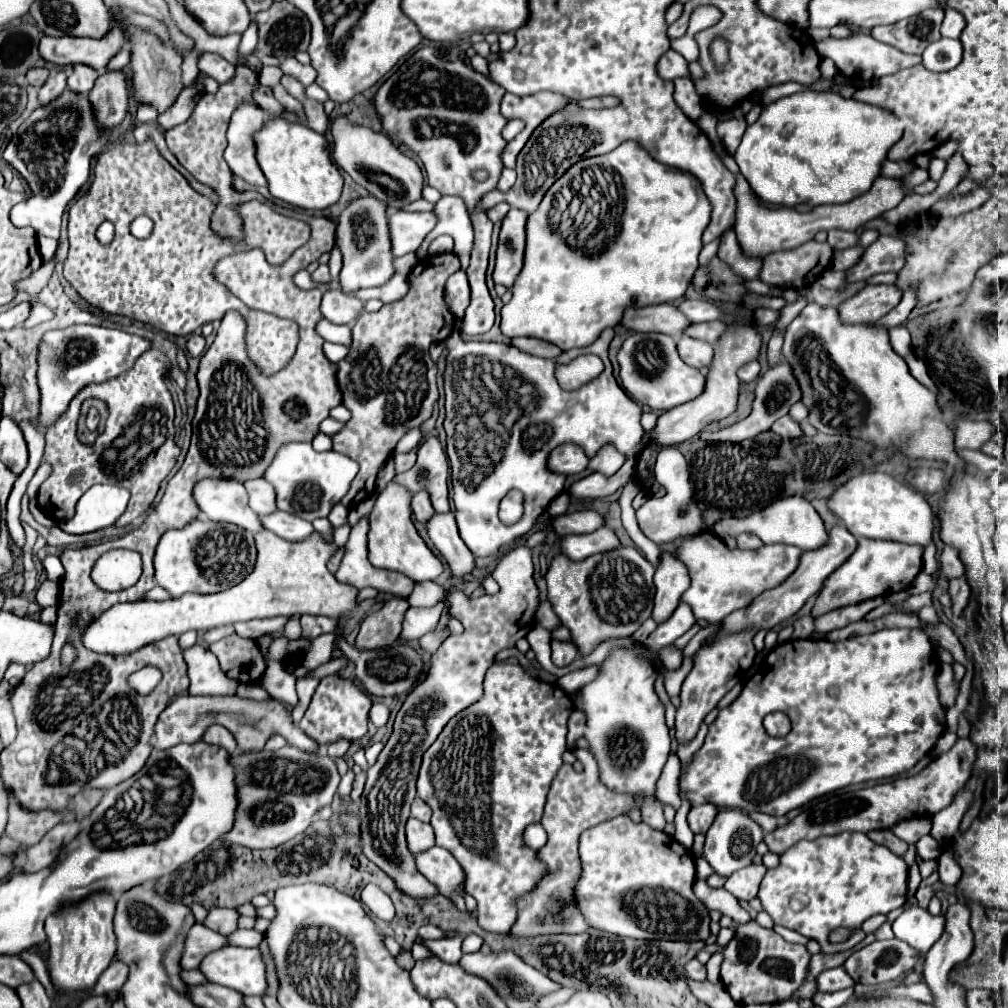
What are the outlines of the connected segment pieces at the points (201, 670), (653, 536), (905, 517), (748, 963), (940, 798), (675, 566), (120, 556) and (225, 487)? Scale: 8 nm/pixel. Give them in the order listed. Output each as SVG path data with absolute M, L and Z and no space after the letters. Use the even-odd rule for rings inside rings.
M194 644L192 648L184 650L184 660L188 664L188 678L190 678L190 688L188 692L194 696L234 696L238 682L230 680L216 656L200 646Z
M676 446L662 448L660 454L658 454L654 472L656 472L658 484L662 484L666 488L666 496L648 498L648 502L636 510L636 520L638 520L640 530L656 544L668 544L668 542L674 542L674 540L684 538L684 536L696 536L700 532L708 532L710 528L706 526L704 516L702 516L698 504L694 502L694 486L692 486L692 480L690 480L690 464L682 456L682 452Z
M864 472L862 476L854 476L854 480L848 480L844 488L834 492L828 506L856 538L864 536L874 540L894 540L904 544L918 544L922 548L932 544L934 514L930 504L918 490L898 482L888 474Z
M754 920L748 924L736 924L736 936L730 940L730 944L724 948L724 962L722 962L722 984L726 984L728 994L736 1004L776 1004L782 1000L788 1000L804 982L808 976L808 964L812 954L806 946L790 944L782 936L778 936L774 930L758 926Z
M958 740L954 748L950 748L940 758L930 762L916 776L900 778L888 784L876 784L872 788L838 790L822 798L816 798L814 802L808 804L806 810L802 810L786 826L778 826L774 832L766 834L764 842L768 844L770 852L782 854L800 840L816 840L820 836L832 836L844 830L856 830L856 832L886 830L892 828L896 822L908 818L934 816L936 812L940 812L950 804L954 792L958 792L958 788L962 788L962 784L966 784L966 780L972 776L972 762L976 762L976 746L972 744L972 740Z
M672 552L660 554L660 562L654 574L654 586L656 586L656 596L654 596L652 618L656 622L664 622L678 608L682 594L690 586L690 576L686 566Z
M110 550L98 558L92 580L108 592L134 586L142 574L140 554L134 550Z
M202 480L194 486L194 498L200 510L212 522L228 522L248 532L262 532L260 516L248 506L248 492L234 480Z

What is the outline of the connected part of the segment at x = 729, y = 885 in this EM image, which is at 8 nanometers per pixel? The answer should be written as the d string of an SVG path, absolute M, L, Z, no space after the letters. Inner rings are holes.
M748 864L742 870L734 872L726 880L724 888L730 894L734 894L738 900L752 900L758 894L758 886L760 886L760 880L764 878L764 874L766 874L764 864Z

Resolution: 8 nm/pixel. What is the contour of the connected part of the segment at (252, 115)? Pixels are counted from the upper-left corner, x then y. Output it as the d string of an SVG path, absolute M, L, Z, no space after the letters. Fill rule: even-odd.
M240 106L234 112L228 128L228 148L226 162L230 170L250 184L266 186L266 178L260 172L256 160L254 134L260 130L260 110L256 106Z

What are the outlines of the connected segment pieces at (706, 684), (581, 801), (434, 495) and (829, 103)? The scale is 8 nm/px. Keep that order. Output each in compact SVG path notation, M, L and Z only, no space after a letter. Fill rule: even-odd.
M754 630L742 632L738 636L720 636L716 642L702 648L694 656L694 668L690 670L690 674L682 684L682 692L680 692L682 704L676 710L676 742L678 744L688 744L690 740L694 740L704 716L710 710L714 710L720 698L726 692L730 692L740 682L740 676L744 676L750 670L756 656L752 636L754 636Z
M578 748L576 758L582 762L584 770L574 772L570 764L564 764L558 772L558 776L552 782L552 788L548 792L548 802L542 816L542 826L548 832L548 842L536 852L536 858L544 864L544 878L532 892L520 896L516 900L518 908L518 920L510 928L512 938L532 938L542 934L582 934L590 926L584 920L582 912L578 910L578 900L574 894L574 888L578 884L578 878L582 876L582 864L578 856L578 838L584 830L628 814L630 810L640 810L642 800L636 796L626 796L612 792L610 788L602 786L600 772L594 756L588 750Z
M430 436L430 438L420 446L420 450L417 452L415 465L412 466L410 470L402 472L402 474L396 474L394 480L396 480L398 484L406 486L412 494L416 494L416 492L420 492L420 490L430 492L430 500L432 500L434 510L436 510L438 514L446 514L446 512L450 512L449 491L448 484L446 484L449 476L450 465L446 452L444 452L440 440L438 440L436 436Z
M808 90L764 106L760 118L746 128L734 160L742 176L764 202L778 206L842 204L870 190L870 184L880 174L886 152L900 140L900 136L902 130L894 114L852 98L846 100L834 92Z

